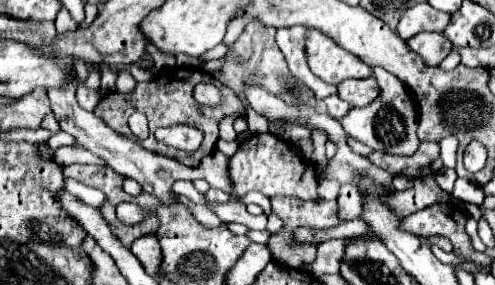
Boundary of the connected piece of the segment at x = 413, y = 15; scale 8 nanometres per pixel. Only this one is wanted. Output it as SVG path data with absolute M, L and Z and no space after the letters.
M419 3L419 5L407 9L407 13L403 13L403 17L397 25L397 35L407 41L413 35L423 33L423 31L443 33L449 19L451 19L449 13L439 13L437 9L431 9L429 3Z

